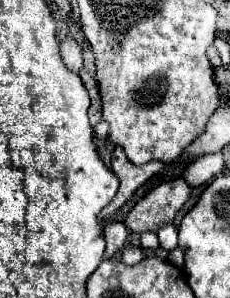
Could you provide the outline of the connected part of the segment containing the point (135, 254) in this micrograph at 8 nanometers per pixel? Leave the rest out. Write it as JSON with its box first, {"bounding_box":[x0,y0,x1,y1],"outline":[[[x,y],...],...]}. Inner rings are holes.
{"bounding_box":[121,246,143,266],"outline":[[[127,246],[121,252],[121,260],[127,262],[129,266],[133,266],[133,264],[137,264],[137,262],[143,260],[143,250],[141,248],[133,248],[133,246]]]}

